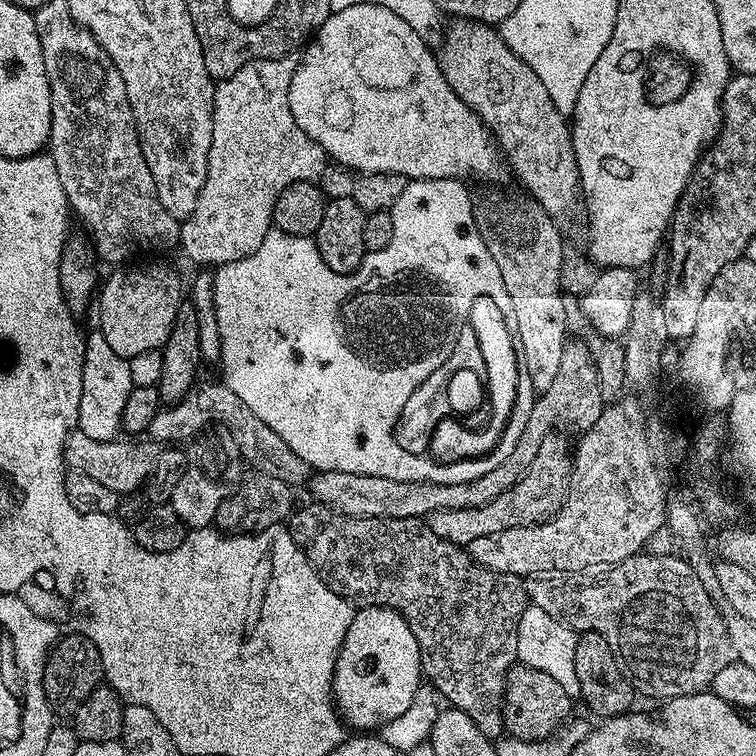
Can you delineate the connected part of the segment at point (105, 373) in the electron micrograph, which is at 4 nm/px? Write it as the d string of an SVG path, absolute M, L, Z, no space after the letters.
M99 330L87 333L82 366L82 402L78 402L76 428L98 442L117 439L122 432L122 410L134 387L133 366L127 359L110 350L110 345Z

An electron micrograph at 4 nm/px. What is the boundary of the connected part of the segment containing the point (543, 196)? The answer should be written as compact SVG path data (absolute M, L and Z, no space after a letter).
M456 18L452 25L445 27L442 32L442 49L438 59L440 69L450 82L450 90L478 114L478 118L492 133L503 159L512 163L518 179L524 183L524 188L531 199L536 200L558 226L563 234L570 232L583 233L586 228L586 205L580 190L580 175L578 162L574 158L574 146L569 121L559 112L551 101L541 78L527 65L500 36L499 31L491 24L482 24L478 20Z

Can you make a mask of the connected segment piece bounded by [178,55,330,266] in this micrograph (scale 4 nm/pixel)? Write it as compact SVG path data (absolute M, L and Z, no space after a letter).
M295 55L277 56L275 60L251 60L249 64L242 66L242 70L230 74L216 84L216 93L212 103L212 141L210 142L210 154L208 155L206 182L202 182L202 194L198 194L198 202L194 206L194 210L180 225L180 242L178 245L179 251L184 251L194 263L204 264L200 266L229 264L246 258L246 254L254 254L254 250L258 250L258 246L262 246L266 234L273 227L272 211L278 194L282 194L282 190L286 190L286 186L290 186L294 182L302 182L303 180L319 181L321 179L319 176L323 174L324 167L330 164L330 157L324 153L322 146L318 146L318 142L314 142L314 138L307 136L298 126L298 122L294 122L294 114L290 114L290 98L288 95L290 94L290 82L294 78L297 63L298 60Z

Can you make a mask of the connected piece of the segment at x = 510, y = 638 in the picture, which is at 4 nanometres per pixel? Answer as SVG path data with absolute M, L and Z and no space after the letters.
M308 502L305 508L297 507L293 511L286 521L286 527L288 533L294 538L294 542L312 563L317 574L334 591L342 593L345 600L350 600L353 605L365 608L393 608L394 611L402 614L402 618L410 626L410 630L418 642L421 673L426 677L427 683L429 680L448 699L447 703L451 707L457 708L463 714L468 714L474 720L474 724L478 726L478 730L482 730L482 734L486 736L496 738L504 732L504 675L511 670L513 664L517 663L518 622L522 618L524 609L530 603L528 589L521 577L502 574L475 564L461 545L446 542L446 538L438 538L438 534L434 534L434 530L430 530L428 523L420 518L350 518L346 514L338 514L334 510L324 507L323 504Z

